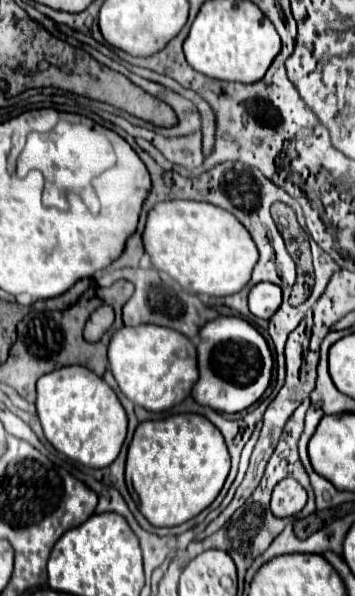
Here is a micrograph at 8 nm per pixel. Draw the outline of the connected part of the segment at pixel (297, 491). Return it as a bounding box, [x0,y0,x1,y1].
[270,479,308,517]

